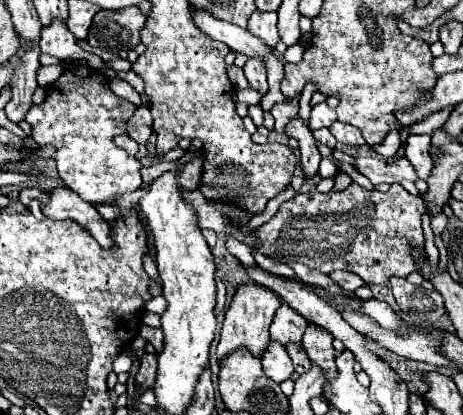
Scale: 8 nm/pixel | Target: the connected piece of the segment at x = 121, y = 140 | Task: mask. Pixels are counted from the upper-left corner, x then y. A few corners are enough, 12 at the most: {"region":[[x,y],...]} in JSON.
{"region":[[117,135],[113,143],[129,155],[137,155],[137,143],[127,135]]}

